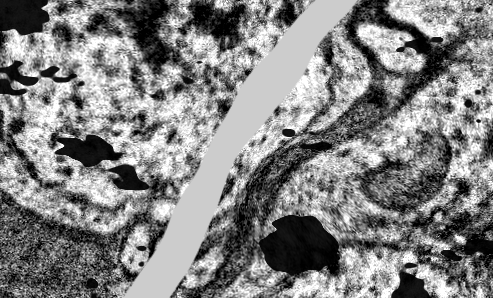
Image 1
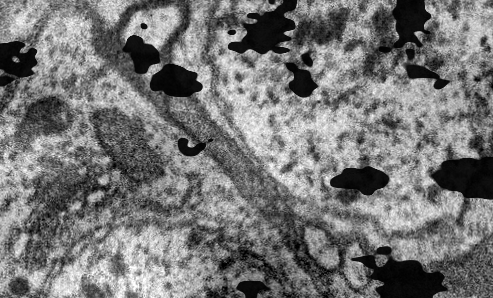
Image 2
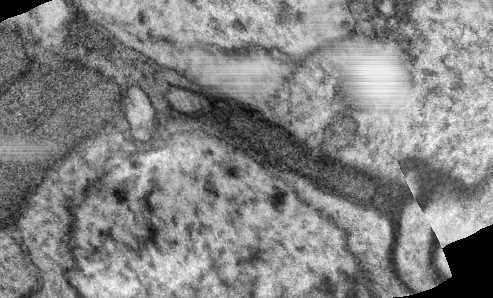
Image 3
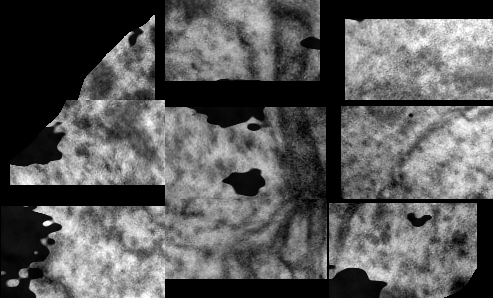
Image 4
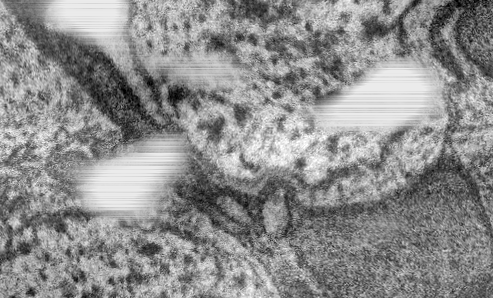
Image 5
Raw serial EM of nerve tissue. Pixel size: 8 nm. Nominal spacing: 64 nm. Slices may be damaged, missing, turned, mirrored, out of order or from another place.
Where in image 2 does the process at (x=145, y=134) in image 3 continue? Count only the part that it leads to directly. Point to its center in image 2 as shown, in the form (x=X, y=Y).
(x=355, y=266)

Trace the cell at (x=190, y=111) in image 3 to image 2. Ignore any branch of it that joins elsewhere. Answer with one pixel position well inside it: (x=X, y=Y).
(x=319, y=245)

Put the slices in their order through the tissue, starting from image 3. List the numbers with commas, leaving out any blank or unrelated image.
3, 5, 4, 1, 2

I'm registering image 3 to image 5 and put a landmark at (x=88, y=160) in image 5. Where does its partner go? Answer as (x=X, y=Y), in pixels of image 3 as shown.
(x=353, y=108)

